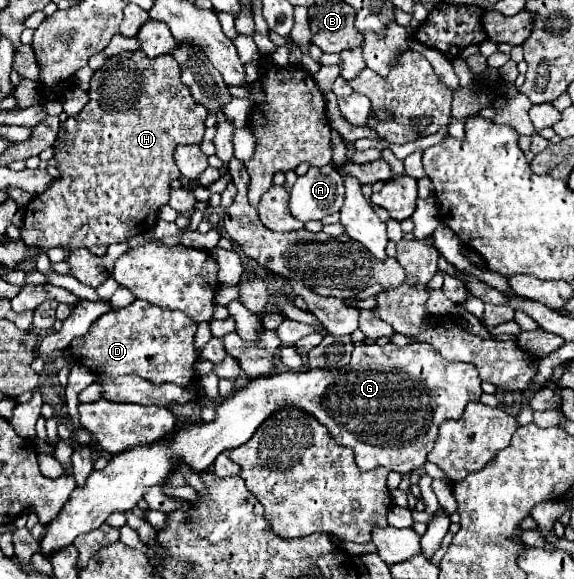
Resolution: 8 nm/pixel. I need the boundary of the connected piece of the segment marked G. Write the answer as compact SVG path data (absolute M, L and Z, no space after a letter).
M362 343L356 345L352 363L344 369L282 371L250 381L218 405L212 423L188 425L178 429L168 441L128 449L112 457L102 471L94 471L88 477L88 485L84 489L74 489L70 501L48 523L40 549L44 557L50 557L72 545L78 535L98 529L110 513L136 507L144 489L162 485L178 461L186 461L196 473L206 471L222 451L244 445L254 435L256 427L284 405L296 405L318 417L336 443L354 449L360 469L370 471L374 467L386 467L390 471L410 473L426 463L440 421L460 417L464 405L468 401L478 401L480 395L482 387L474 365L444 361L432 347L420 343L404 347L394 343Z

